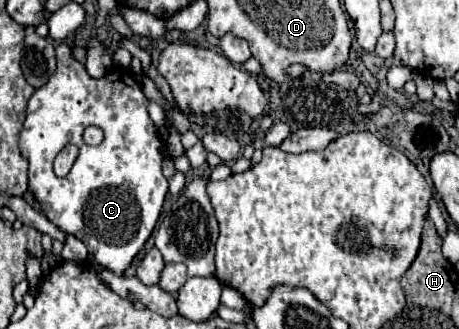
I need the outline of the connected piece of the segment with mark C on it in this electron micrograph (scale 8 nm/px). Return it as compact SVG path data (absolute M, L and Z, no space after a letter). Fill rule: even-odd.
M61 43L57 47L55 73L29 99L27 119L19 137L19 147L23 157L29 159L29 189L39 201L43 215L61 231L81 239L87 245L89 255L95 263L107 267L115 275L123 275L133 263L135 255L143 249L151 231L155 229L167 193L167 179L161 173L163 143L157 137L155 125L147 115L147 99L139 83L133 79L131 71L115 67L103 79L91 79L85 71L85 65L77 63L71 57L69 45ZM89 125L95 125L105 133L103 143L97 147L91 147L83 141L83 131ZM67 143L79 147L79 157L67 177L59 179L53 173L53 161Z

